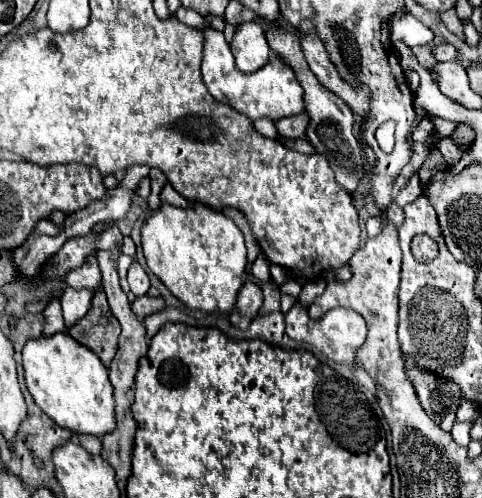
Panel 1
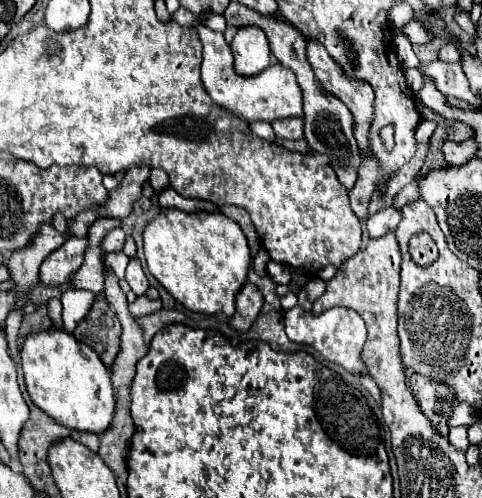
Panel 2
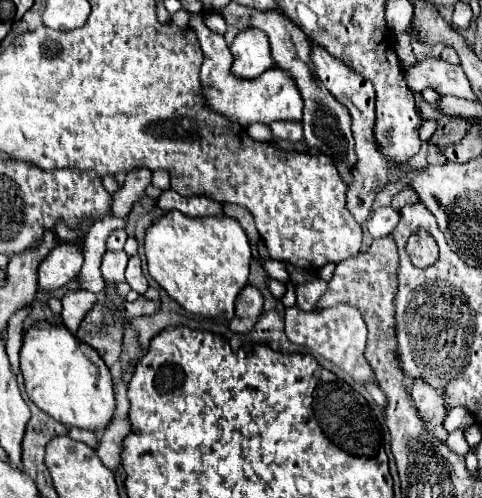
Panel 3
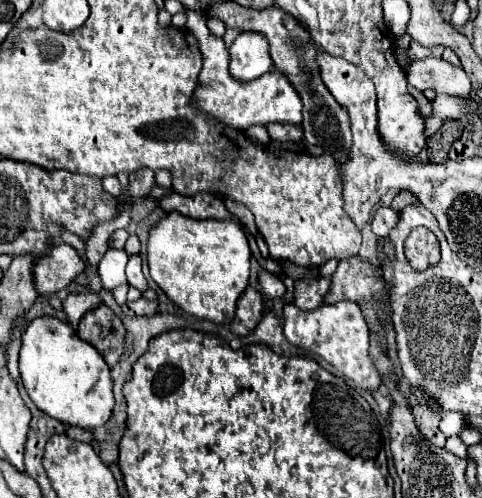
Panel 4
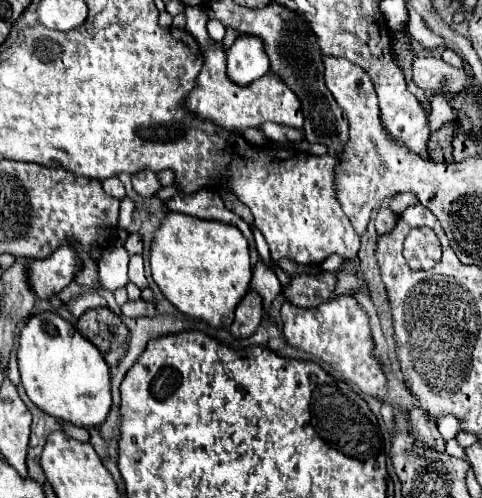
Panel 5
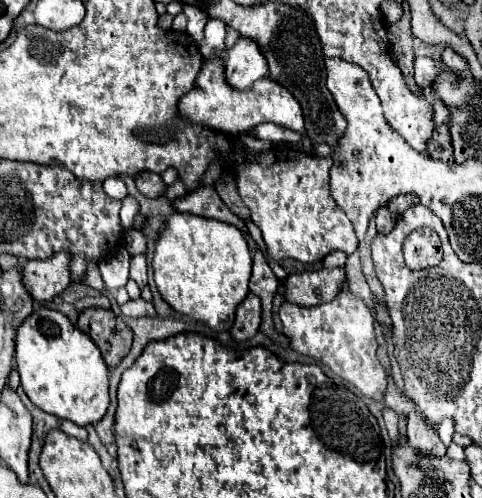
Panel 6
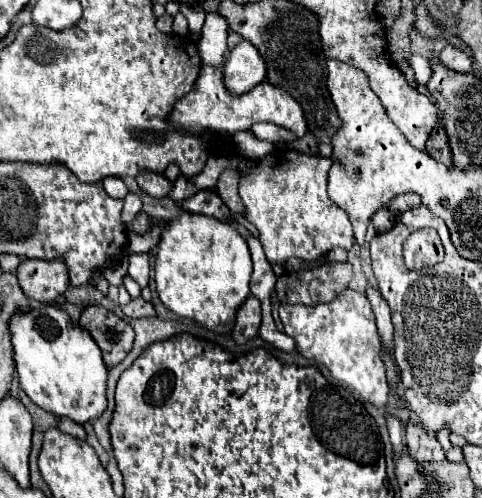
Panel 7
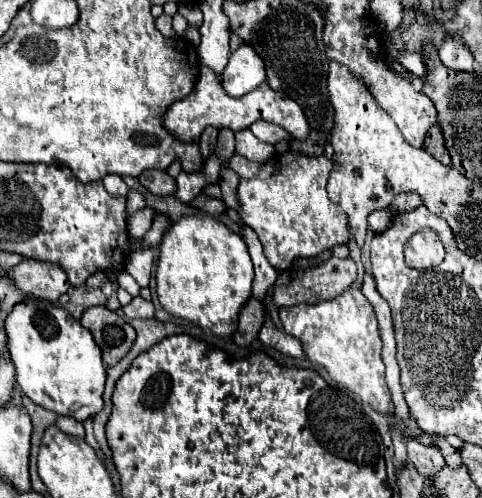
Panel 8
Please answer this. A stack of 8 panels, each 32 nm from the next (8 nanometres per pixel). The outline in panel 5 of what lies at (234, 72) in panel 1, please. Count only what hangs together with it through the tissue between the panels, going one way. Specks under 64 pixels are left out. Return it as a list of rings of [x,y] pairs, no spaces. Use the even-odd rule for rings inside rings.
[[[186,6],[184,10],[188,24],[186,30],[198,40],[198,44],[202,48],[206,48],[204,54],[204,66],[198,74],[196,86],[194,90],[184,98],[184,108],[194,114],[196,118],[200,116],[202,120],[214,122],[216,126],[230,130],[230,132],[240,132],[244,134],[248,128],[252,126],[260,126],[264,122],[276,122],[282,126],[290,126],[296,130],[302,130],[302,108],[300,102],[296,100],[296,94],[290,92],[290,88],[286,84],[280,84],[280,80],[276,80],[276,76],[262,76],[260,80],[256,80],[254,84],[250,84],[248,88],[240,88],[236,84],[232,84],[226,76],[226,54],[224,48],[212,48],[212,44],[208,44],[208,34],[206,34],[206,22],[208,22],[208,14],[204,12],[204,8],[198,6]]]

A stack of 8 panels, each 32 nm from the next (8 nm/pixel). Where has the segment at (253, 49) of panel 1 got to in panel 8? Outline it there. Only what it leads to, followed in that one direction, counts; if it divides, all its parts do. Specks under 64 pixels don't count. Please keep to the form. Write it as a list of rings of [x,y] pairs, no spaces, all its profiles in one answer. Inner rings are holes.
[[[242,46],[232,52],[228,68],[222,72],[222,88],[232,96],[240,98],[266,80],[264,62],[250,46]]]

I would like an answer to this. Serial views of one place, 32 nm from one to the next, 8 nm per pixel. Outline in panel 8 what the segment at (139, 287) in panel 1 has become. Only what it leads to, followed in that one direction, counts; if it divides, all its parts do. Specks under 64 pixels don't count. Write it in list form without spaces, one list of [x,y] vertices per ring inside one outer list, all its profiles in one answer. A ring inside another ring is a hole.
[[[144,248],[144,250],[134,250],[132,256],[128,256],[128,268],[126,272],[140,284],[140,286],[148,286],[150,282],[150,274],[152,274],[152,266],[158,260],[158,252],[156,248]]]

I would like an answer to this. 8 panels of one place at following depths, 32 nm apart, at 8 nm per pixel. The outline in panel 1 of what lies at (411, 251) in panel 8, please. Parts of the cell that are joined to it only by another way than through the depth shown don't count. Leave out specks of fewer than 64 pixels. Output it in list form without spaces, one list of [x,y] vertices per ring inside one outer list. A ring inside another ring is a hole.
[[[418,234],[412,238],[412,254],[418,262],[430,262],[432,256],[436,256],[438,248],[436,248],[436,242],[428,236],[428,234]]]

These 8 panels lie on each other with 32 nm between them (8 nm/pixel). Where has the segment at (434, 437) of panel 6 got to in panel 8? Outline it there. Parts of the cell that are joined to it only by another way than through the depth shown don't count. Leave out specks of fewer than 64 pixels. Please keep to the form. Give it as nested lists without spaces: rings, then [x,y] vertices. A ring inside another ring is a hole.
[[[408,440],[408,460],[428,482],[432,482],[438,476],[440,468],[444,468],[444,458],[436,448],[426,448],[414,440]]]

